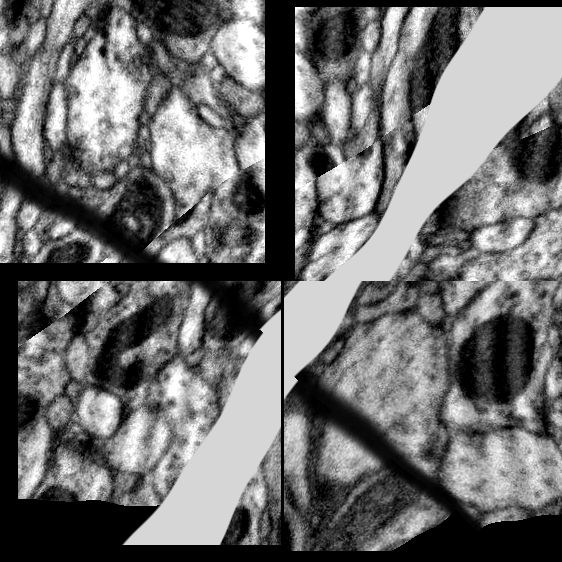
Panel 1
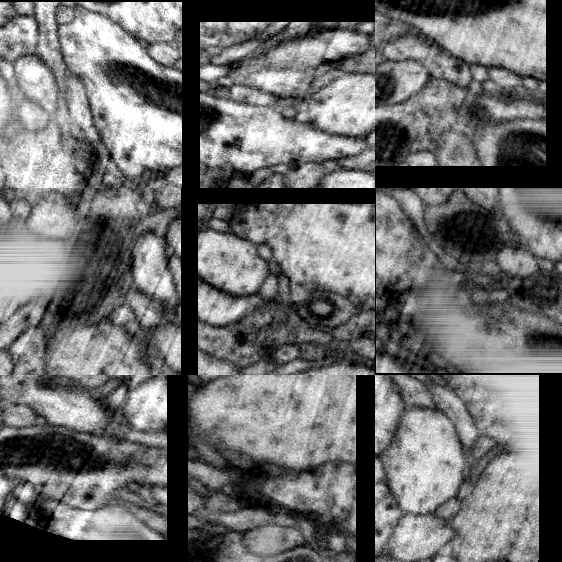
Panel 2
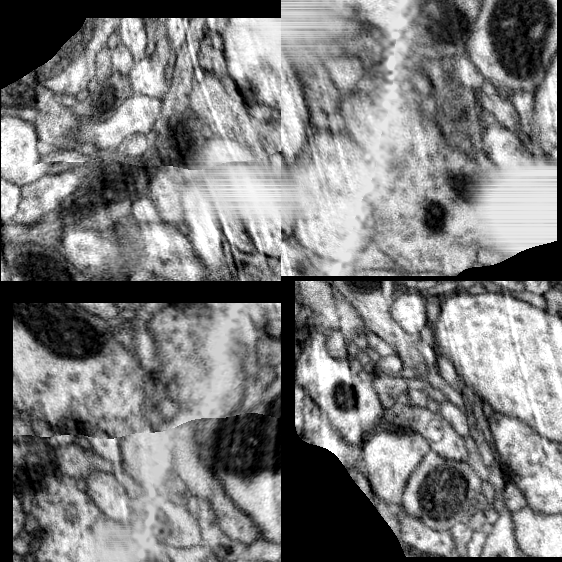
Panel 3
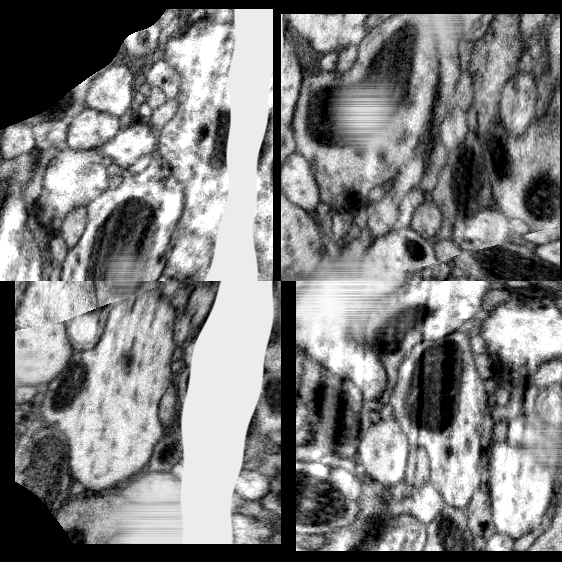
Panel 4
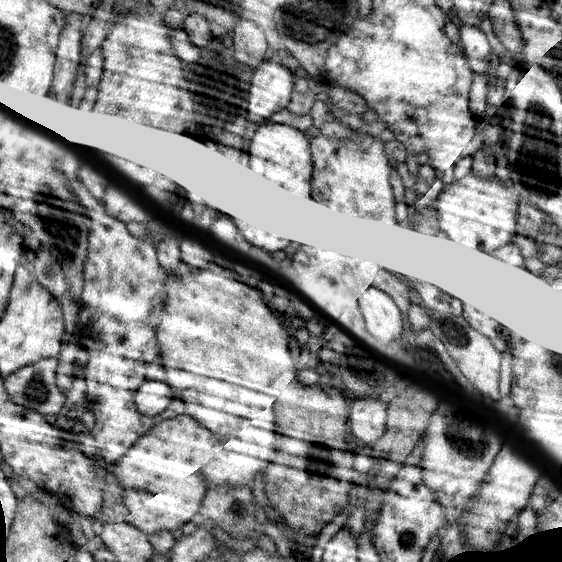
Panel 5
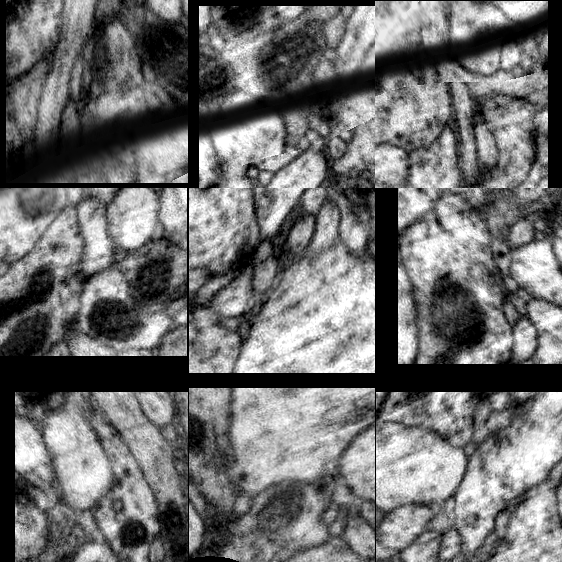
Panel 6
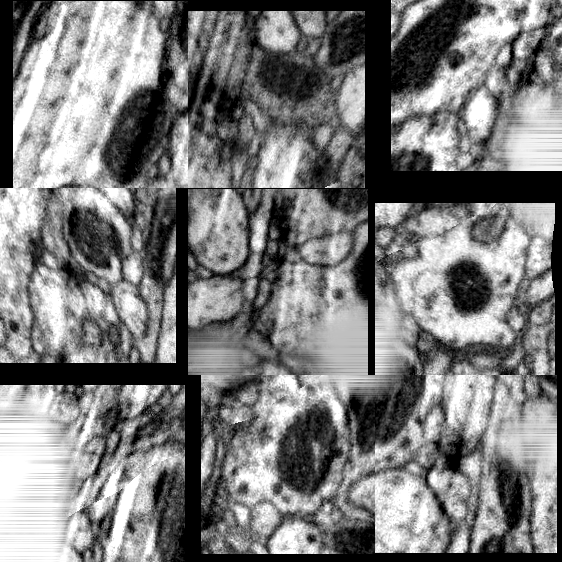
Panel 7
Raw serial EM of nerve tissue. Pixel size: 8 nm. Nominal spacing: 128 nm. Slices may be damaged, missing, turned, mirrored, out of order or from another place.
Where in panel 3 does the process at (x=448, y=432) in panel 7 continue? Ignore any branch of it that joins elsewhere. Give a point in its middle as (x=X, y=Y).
(x=440, y=492)

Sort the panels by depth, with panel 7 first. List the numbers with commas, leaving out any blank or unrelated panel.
7, 4, 1, 6, 5, 2, 3

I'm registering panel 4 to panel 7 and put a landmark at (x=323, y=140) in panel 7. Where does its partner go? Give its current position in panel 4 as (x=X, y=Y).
(x=457, y=269)

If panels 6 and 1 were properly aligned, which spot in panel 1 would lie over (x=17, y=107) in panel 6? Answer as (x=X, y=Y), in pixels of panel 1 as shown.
(x=9, y=76)

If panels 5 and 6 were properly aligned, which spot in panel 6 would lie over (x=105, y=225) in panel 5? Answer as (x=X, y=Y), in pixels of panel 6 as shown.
(x=457, y=197)

